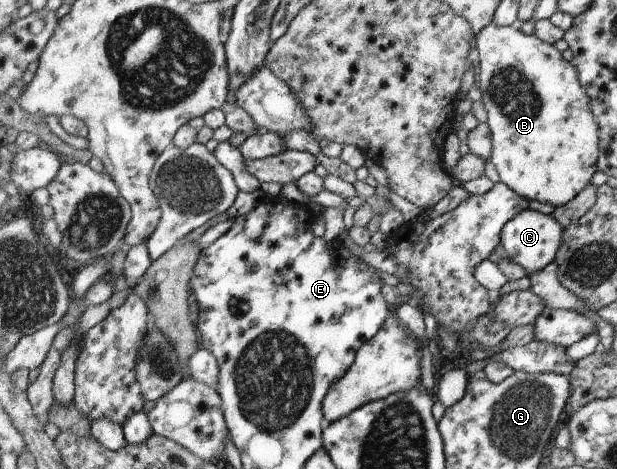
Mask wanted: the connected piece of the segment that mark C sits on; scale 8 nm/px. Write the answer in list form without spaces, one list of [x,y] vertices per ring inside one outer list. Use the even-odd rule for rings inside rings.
[[[530,208],[515,215],[503,229],[502,247],[506,249],[512,262],[517,263],[526,271],[530,278],[532,273],[542,271],[556,259],[559,247],[563,243],[563,226],[553,215],[543,214]]]

